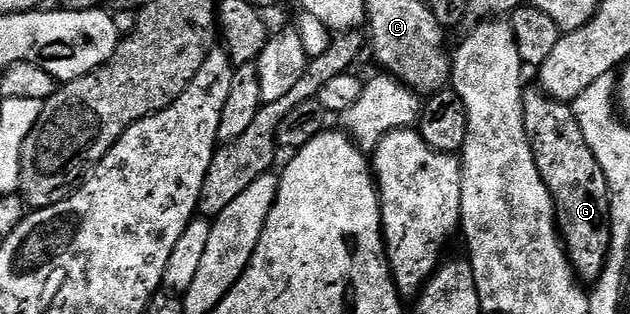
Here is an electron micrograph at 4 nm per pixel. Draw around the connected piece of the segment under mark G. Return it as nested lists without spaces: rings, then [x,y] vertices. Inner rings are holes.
[[[536,88],[536,90],[528,89],[524,93],[523,104],[531,155],[535,157],[537,172],[541,172],[541,180],[549,188],[551,198],[555,202],[557,225],[569,261],[580,275],[587,274],[590,270],[599,272],[604,267],[605,255],[611,244],[611,190],[607,187],[605,172],[597,156],[586,143],[581,124],[578,123],[577,116],[568,103],[559,102],[542,89]]]

